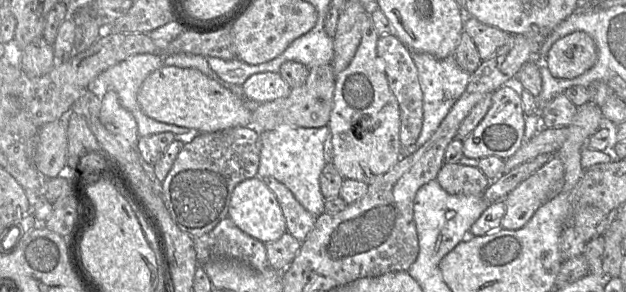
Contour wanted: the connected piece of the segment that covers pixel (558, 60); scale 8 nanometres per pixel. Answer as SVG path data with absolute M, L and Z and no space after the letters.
M575 31L552 45L545 65L555 78L573 79L593 67L597 57L593 38L583 31Z

